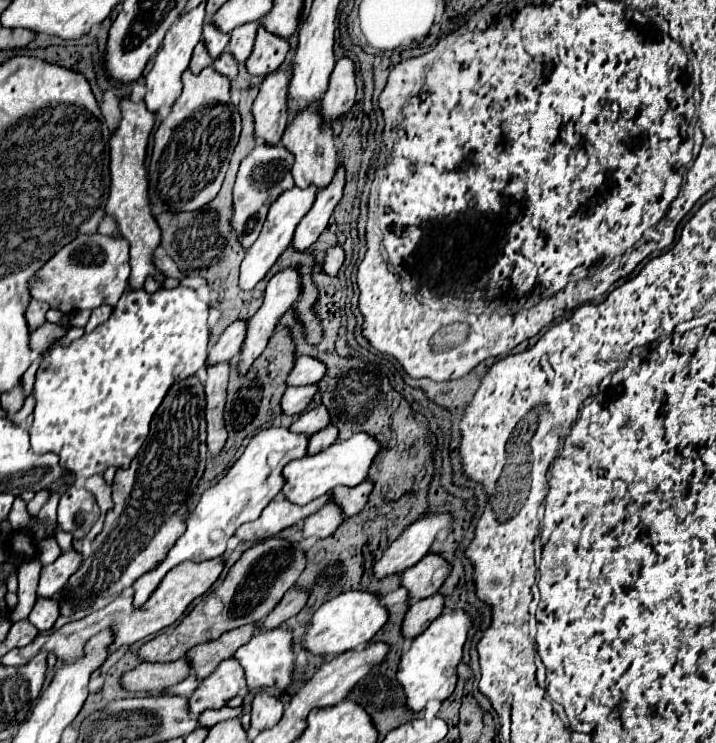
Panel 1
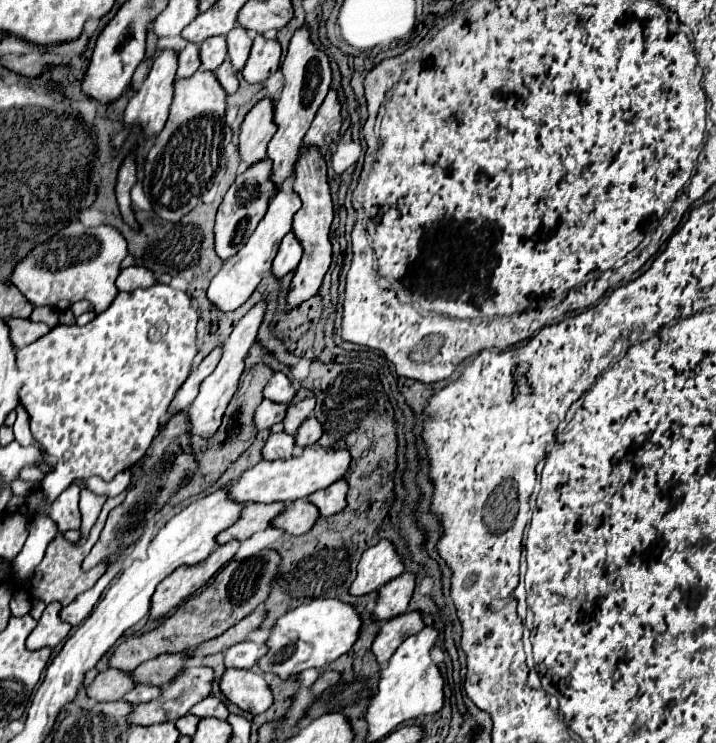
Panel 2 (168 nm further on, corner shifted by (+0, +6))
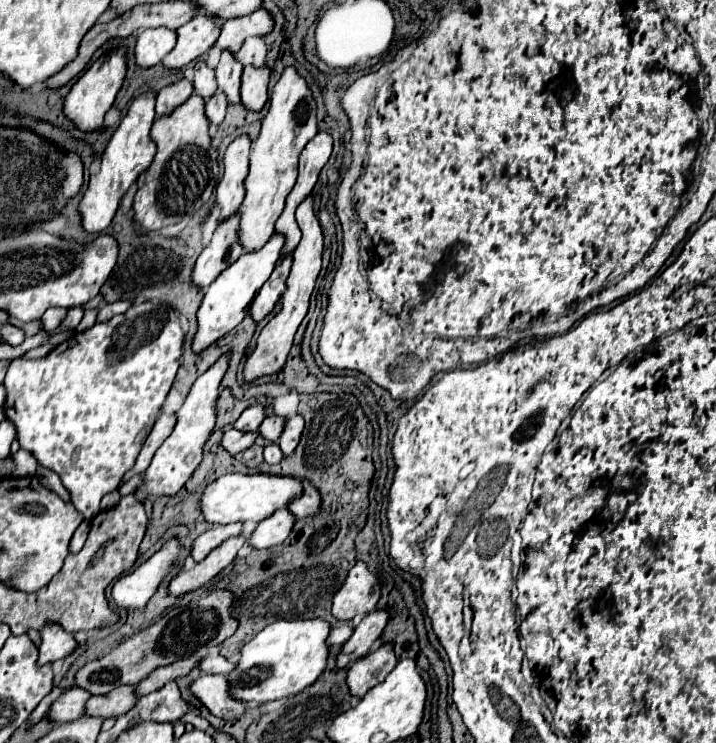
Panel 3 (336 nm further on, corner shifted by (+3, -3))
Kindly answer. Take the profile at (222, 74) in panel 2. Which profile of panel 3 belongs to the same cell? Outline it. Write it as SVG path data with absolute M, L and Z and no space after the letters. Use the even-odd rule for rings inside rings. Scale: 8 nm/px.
M215 93L207 103L205 103L205 113L209 119L209 125L221 125L225 119L225 109L227 109L227 101L223 93Z

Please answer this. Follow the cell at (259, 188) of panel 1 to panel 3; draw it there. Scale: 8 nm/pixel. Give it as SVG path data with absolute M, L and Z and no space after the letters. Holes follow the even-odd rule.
M239 213L217 225L211 243L203 249L203 253L195 261L191 273L191 283L195 287L201 289L209 287L211 281L215 281L215 277L223 269L227 269L243 255L243 247L239 245L239 237L237 237L237 227L239 227Z

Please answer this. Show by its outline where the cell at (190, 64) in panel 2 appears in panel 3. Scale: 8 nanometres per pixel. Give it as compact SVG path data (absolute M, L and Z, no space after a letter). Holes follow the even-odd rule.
M181 79L179 83L173 83L165 89L161 89L161 93L157 95L157 105L155 105L155 113L157 117L165 117L171 111L177 109L177 105L185 103L193 93L193 85L187 79Z

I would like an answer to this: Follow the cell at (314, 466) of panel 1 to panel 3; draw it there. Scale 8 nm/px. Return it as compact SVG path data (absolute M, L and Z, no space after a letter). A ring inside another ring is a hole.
M253 473L253 475L223 475L207 489L203 489L199 509L201 515L207 523L245 523L253 521L259 523L267 517L271 517L277 509L287 507L287 503L301 493L301 483L295 477L285 477L285 475L263 475L263 473Z

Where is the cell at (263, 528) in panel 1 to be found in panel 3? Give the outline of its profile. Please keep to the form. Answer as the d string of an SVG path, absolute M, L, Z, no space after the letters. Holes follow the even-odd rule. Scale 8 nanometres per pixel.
M231 523L231 525L217 525L211 527L209 531L201 533L191 547L191 559L193 561L201 561L211 549L215 549L217 545L221 545L225 539L235 537L241 533L241 523Z

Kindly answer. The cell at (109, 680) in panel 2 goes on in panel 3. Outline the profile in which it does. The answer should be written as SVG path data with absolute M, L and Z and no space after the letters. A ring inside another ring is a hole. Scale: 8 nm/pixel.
M71 687L69 691L65 691L59 699L55 699L49 707L49 721L55 723L67 723L67 721L75 721L83 717L83 707L87 703L91 695L79 687Z

